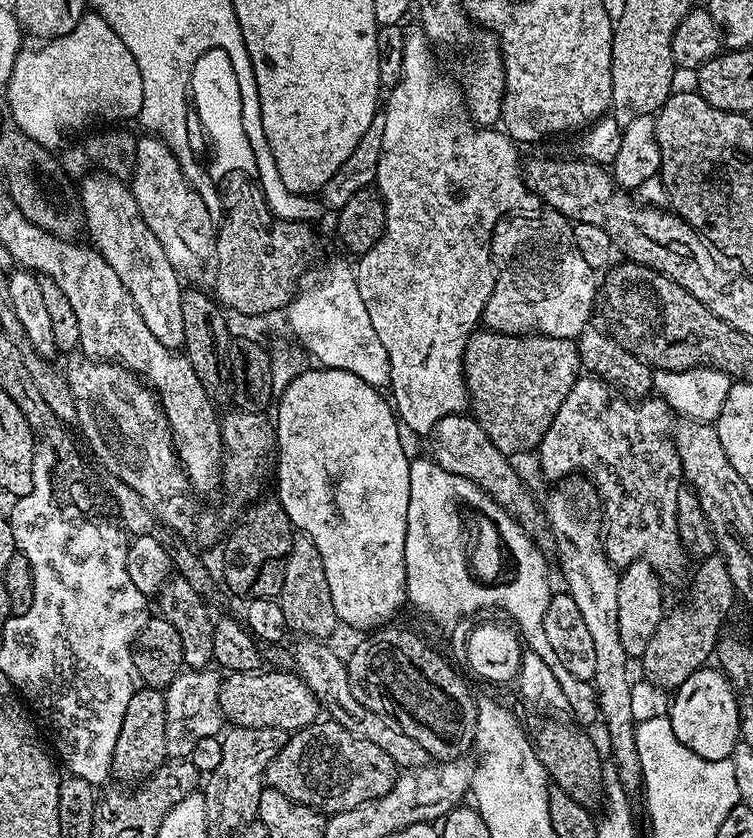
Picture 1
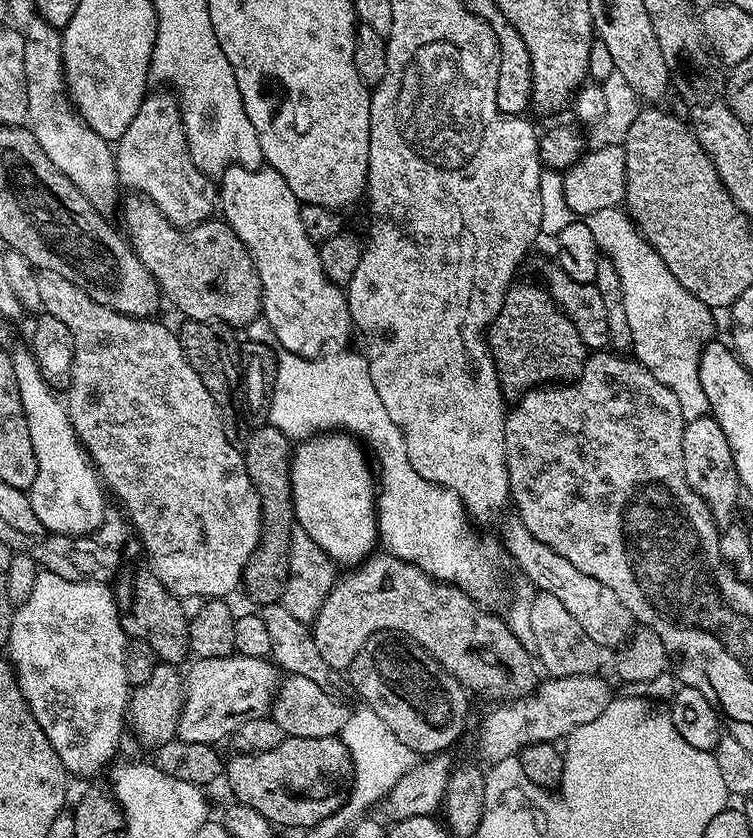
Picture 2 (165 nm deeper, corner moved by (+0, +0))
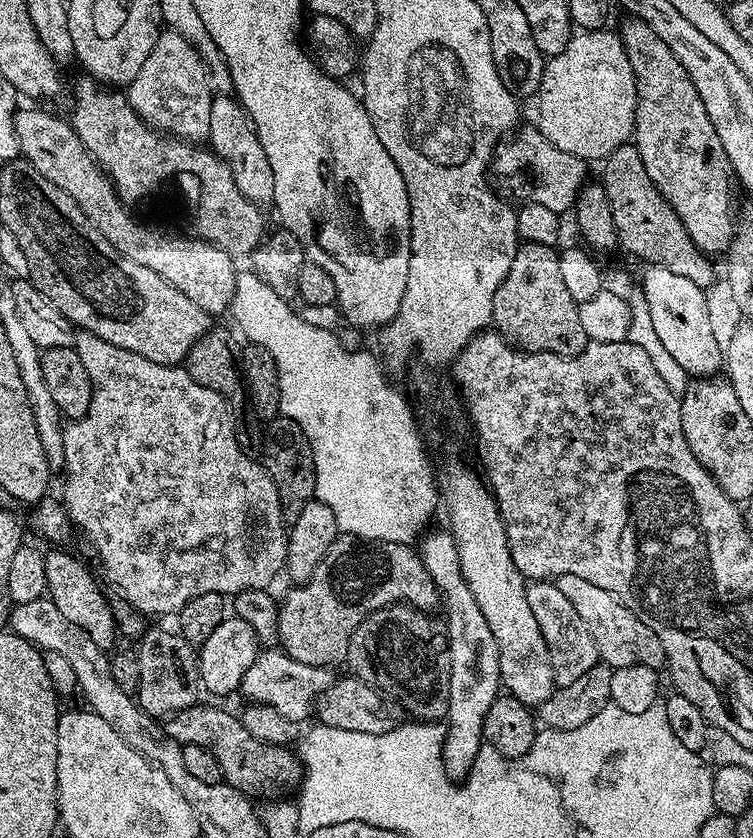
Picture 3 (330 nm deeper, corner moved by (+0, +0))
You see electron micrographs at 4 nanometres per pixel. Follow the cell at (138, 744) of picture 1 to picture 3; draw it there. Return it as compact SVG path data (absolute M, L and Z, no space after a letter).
M149 627L139 641L140 691L138 703L143 712L157 718L167 718L178 710L186 710L202 696L200 661L195 647L188 644L179 631L163 632Z

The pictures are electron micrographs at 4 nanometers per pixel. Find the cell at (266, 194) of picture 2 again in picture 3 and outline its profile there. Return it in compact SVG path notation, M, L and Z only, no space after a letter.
M216 94L212 97L210 106L210 134L207 143L211 151L221 160L227 160L230 174L234 178L234 186L257 206L272 204L274 194L274 170L270 170L270 161L266 158L266 150L262 150L262 142L258 142L256 129L248 119L247 112L232 94Z

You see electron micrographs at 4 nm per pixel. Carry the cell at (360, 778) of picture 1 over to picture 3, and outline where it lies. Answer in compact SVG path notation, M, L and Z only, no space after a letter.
M197 702L186 710L178 710L163 721L164 732L174 738L181 746L202 746L210 750L218 766L222 766L223 783L245 794L268 792L271 788L295 789L302 780L302 761L291 747L283 744L267 744L256 740L242 726L239 715L234 711L223 712L212 704Z

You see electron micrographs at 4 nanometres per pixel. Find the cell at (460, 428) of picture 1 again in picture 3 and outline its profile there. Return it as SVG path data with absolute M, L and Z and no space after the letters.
M578 574L555 577L554 583L573 604L574 610L578 610L590 634L594 634L600 659L609 668L615 670L622 666L650 666L659 669L665 663L664 647L658 634L654 634L654 630L650 630L646 622L639 620L613 592L598 590L598 586L586 582L586 578L578 578Z

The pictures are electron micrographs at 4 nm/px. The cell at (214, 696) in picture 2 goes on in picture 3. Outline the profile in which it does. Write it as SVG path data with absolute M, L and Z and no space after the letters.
M264 650L256 657L254 666L246 670L239 691L244 692L245 701L274 706L274 710L281 712L285 718L304 722L307 716L313 715L316 699L328 689L333 679L332 668L319 668L306 662L298 662L283 650Z

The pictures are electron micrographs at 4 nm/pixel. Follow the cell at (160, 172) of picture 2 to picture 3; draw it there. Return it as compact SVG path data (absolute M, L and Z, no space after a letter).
M171 30L161 31L160 37L154 42L154 50L150 50L150 58L146 58L142 70L138 70L138 78L127 85L126 95L129 106L149 128L155 128L156 131L174 136L178 140L186 140L189 144L199 145L207 141L210 134L210 106L214 95L210 69L196 47L182 34Z

